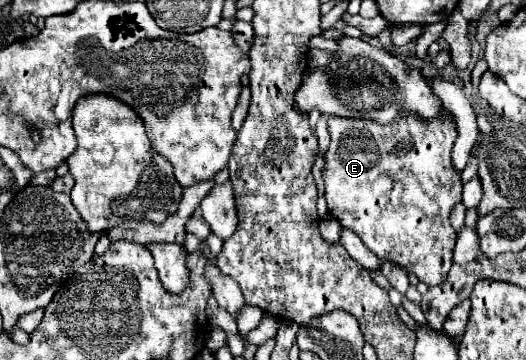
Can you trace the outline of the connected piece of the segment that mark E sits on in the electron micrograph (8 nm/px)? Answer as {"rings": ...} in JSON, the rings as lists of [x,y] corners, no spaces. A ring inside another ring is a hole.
{"rings":[[[407,114],[391,124],[375,124],[363,118],[329,118],[327,130],[331,144],[325,152],[323,180],[325,200],[329,214],[335,216],[345,228],[359,234],[363,244],[383,260],[403,266],[407,272],[417,274],[427,286],[437,286],[447,280],[447,272],[453,260],[453,248],[457,234],[449,224],[449,212],[461,202],[461,172],[453,168],[451,148],[457,138],[455,120],[451,114],[443,114],[435,120],[423,120],[421,116]]]}

